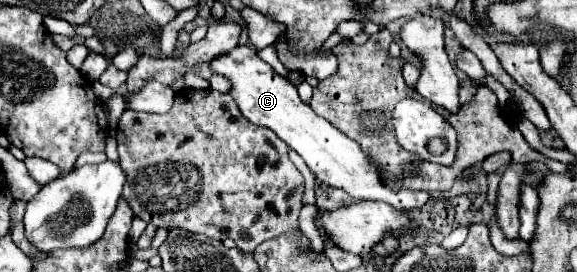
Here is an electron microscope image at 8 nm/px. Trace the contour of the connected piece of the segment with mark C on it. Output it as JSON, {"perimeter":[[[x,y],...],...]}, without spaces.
{"perimeter":[[[236,45],[230,53],[218,55],[210,61],[212,73],[218,73],[230,81],[228,95],[234,97],[234,101],[240,107],[240,113],[252,121],[254,125],[262,125],[272,129],[288,147],[292,147],[304,163],[312,169],[316,179],[324,185],[342,187],[346,193],[350,193],[356,199],[366,201],[388,201],[396,209],[416,209],[422,207],[429,200],[427,191],[388,191],[378,181],[376,167],[368,161],[368,157],[362,153],[356,141],[350,141],[342,131],[338,131],[332,123],[318,117],[310,105],[302,103],[298,97],[296,87],[278,75],[272,65],[262,61],[254,49],[248,45]]]}

